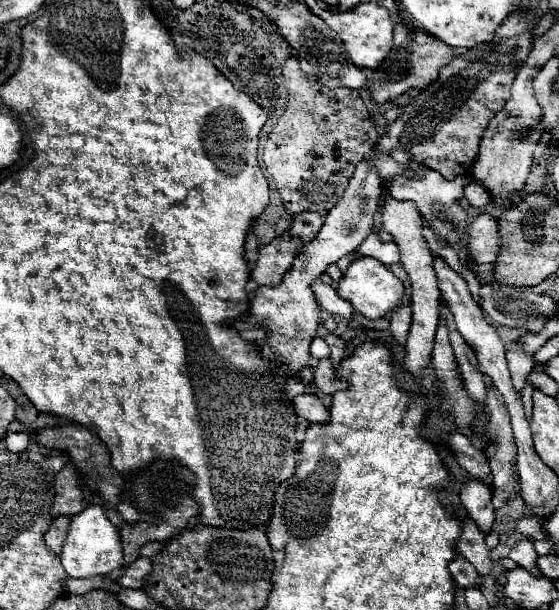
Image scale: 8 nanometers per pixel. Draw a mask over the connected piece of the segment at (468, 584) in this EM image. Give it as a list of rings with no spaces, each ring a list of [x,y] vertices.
[[[459,554],[455,556],[453,562],[449,562],[449,570],[455,578],[455,582],[461,586],[461,588],[481,588],[481,578],[479,574],[475,572],[475,568],[465,560],[461,558]]]

